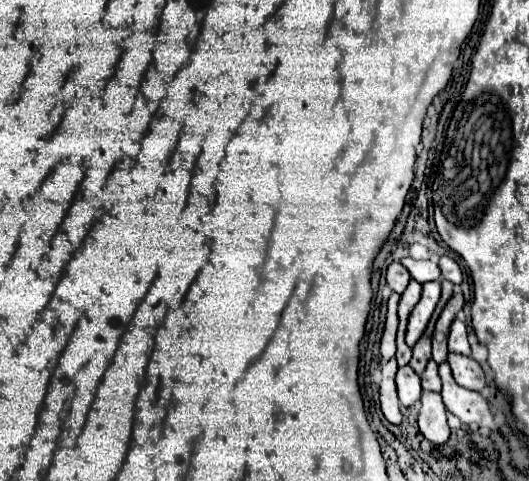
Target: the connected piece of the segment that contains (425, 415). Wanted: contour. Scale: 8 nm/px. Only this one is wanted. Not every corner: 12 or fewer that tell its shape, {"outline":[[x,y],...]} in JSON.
{"outline":[[423,392],[419,430],[435,446],[449,440],[441,394]]}

